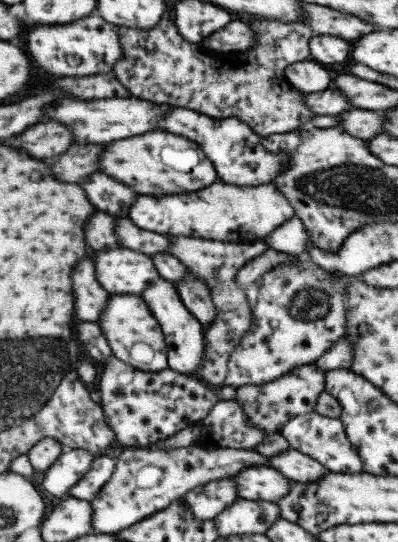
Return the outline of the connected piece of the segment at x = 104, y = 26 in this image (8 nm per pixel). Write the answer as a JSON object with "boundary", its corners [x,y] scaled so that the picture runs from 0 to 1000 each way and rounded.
{"boundary":[[[224,30],[168,48],[88,48],[68,59],[68,96],[118,133],[143,140],[224,140],[281,133],[304,107],[296,48],[254,30]]]}

